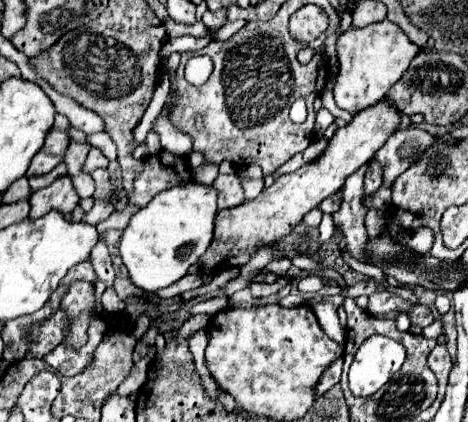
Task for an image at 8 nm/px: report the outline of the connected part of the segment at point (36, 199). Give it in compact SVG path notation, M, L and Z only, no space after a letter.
M63 176L63 178L57 178L51 186L33 192L29 198L29 204L31 204L31 212L29 212L31 220L37 220L51 210L57 210L67 216L79 204L79 196L73 190L71 178Z

